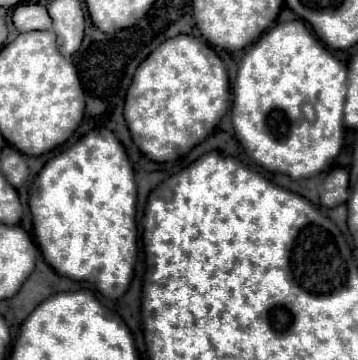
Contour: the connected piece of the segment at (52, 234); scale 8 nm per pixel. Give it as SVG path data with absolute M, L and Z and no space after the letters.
M111 129L89 131L75 145L51 159L31 185L29 209L36 241L39 241L45 261L63 277L93 283L97 291L107 299L123 297L134 277L135 262L138 258L135 203L137 185L125 147L113 135Z

